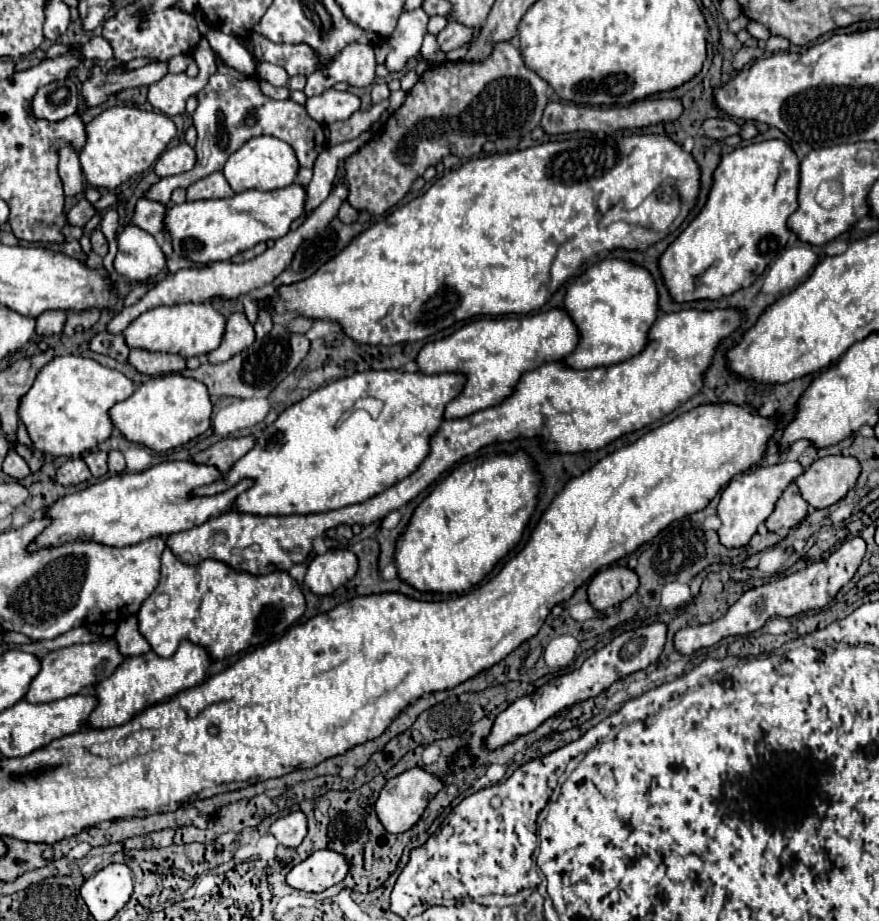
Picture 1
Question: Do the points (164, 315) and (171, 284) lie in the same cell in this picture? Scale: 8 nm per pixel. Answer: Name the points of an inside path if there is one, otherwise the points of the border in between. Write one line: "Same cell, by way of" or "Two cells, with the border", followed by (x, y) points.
Two cells, with the border (127, 329), (127, 326), (130, 326), (131, 322), (135, 321), (135, 318), (138, 318), (143, 312), (147, 312), (147, 310), (180, 303), (208, 302)

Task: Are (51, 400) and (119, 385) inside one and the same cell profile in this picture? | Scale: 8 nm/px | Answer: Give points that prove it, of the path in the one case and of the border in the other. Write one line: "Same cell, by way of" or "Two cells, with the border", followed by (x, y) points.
Same cell, by way of (59, 400)

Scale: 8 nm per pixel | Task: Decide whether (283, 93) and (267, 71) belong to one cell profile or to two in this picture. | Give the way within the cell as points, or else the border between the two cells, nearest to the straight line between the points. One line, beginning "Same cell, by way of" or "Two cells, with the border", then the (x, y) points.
Two cells, with the border (258, 79), (263, 79), (264, 81), (270, 82), (273, 86), (288, 87)

